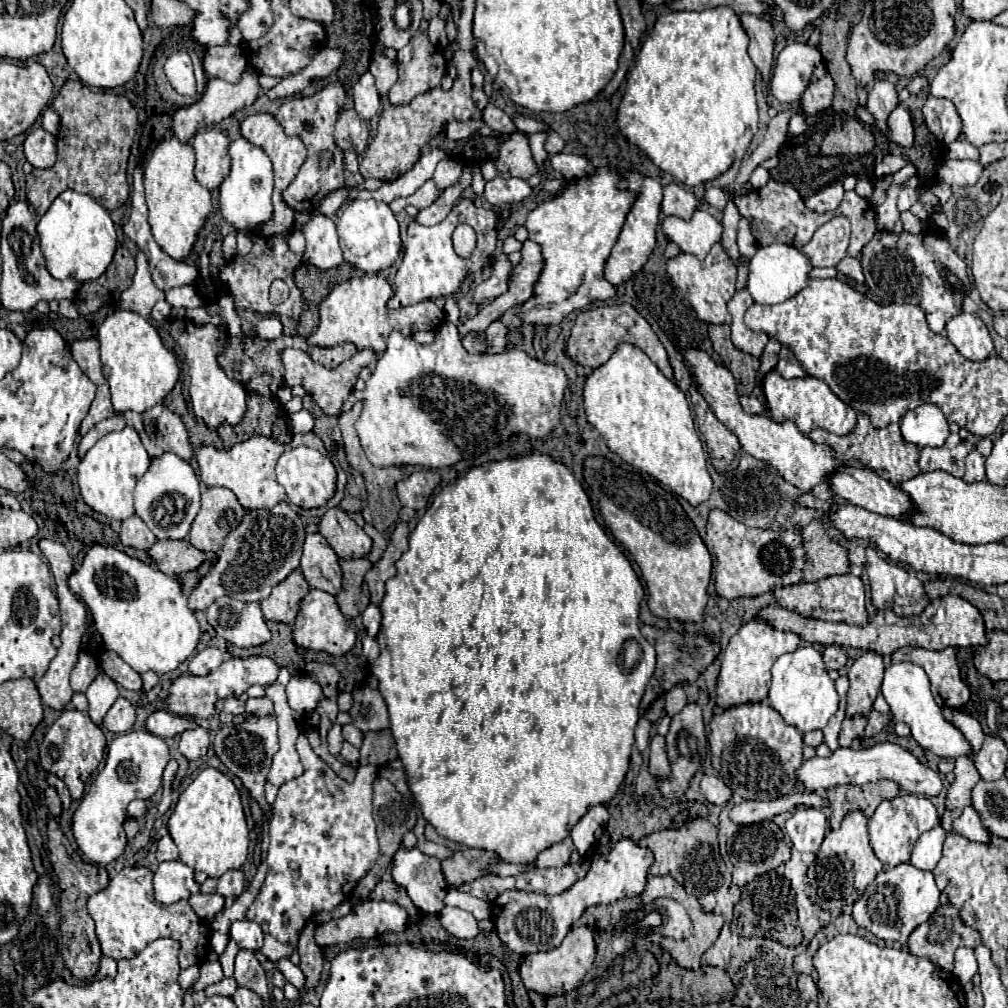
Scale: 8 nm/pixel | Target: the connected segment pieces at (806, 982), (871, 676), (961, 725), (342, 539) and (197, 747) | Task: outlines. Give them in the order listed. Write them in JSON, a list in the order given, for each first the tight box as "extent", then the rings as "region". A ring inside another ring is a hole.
[{"extent":[798,975,818,1001],"region":[[[798,975],[798,991],[800,991],[800,997],[806,1001],[814,1001],[818,993],[816,983],[810,975]]]},{"extent":[846,653,884,717],"region":[[[864,653],[854,665],[848,669],[850,689],[848,689],[848,705],[846,717],[868,717],[872,711],[872,703],[880,691],[884,677],[884,663],[878,653]]]},{"extent":[952,711,984,759],"region":[[[954,711],[954,721],[952,723],[962,731],[962,735],[966,737],[966,741],[970,743],[970,747],[972,747],[972,759],[974,759],[976,753],[980,751],[982,743],[984,743],[984,733],[982,733],[980,723],[974,717],[970,717],[970,715],[962,713],[962,711]]]},{"extent":[318,507,372,559],"region":[[[340,507],[328,509],[322,515],[318,523],[318,533],[342,559],[366,557],[372,547],[372,539]]]},{"extent":[178,727,210,761],"region":[[[196,727],[196,729],[190,729],[190,731],[184,731],[180,735],[180,747],[178,751],[190,759],[190,761],[196,761],[200,757],[206,755],[208,751],[208,745],[210,745],[210,735],[206,729],[202,727]]]}]

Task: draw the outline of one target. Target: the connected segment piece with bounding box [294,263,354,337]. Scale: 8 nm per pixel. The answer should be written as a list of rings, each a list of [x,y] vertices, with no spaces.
[[[302,263],[300,267],[294,269],[294,281],[296,287],[302,291],[302,301],[304,301],[304,313],[301,313],[298,325],[298,333],[308,337],[318,326],[318,305],[320,301],[330,293],[332,285],[346,281],[354,275],[354,267],[344,265],[338,267],[336,271],[320,271],[312,265]]]

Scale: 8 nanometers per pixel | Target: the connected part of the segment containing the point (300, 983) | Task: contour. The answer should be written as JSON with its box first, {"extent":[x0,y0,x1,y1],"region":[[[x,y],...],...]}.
{"extent":[262,959,304,989],"region":[[[280,959],[276,963],[272,963],[267,960],[262,963],[262,968],[265,971],[270,971],[273,968],[278,968],[282,973],[284,973],[284,977],[286,977],[286,981],[290,981],[296,989],[304,989],[304,975],[302,975],[302,971],[300,971],[300,967],[296,967],[296,965],[292,965],[290,963],[290,959]]]}

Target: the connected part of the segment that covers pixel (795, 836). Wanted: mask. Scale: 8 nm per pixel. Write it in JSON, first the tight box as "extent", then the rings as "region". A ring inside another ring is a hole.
{"extent":[786,809,826,853],"region":[[[798,809],[786,821],[792,847],[800,853],[816,853],[826,835],[826,815],[820,809]]]}

